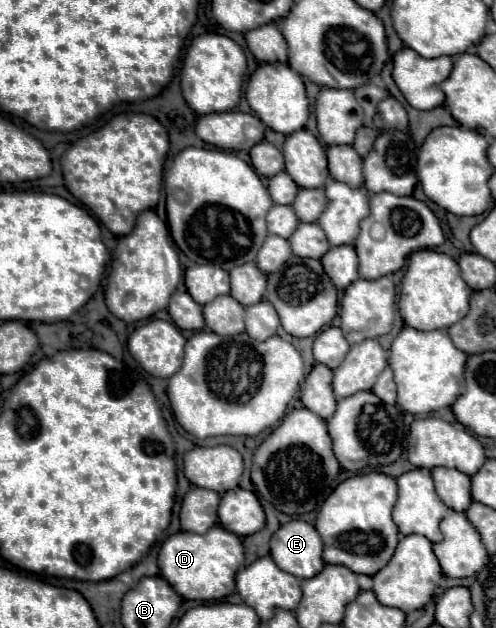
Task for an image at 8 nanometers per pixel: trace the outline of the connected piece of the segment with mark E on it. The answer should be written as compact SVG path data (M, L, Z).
M302 519L284 523L272 535L270 555L282 571L300 579L314 577L324 567L320 535L310 523Z

